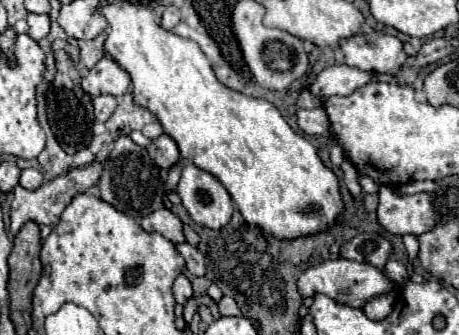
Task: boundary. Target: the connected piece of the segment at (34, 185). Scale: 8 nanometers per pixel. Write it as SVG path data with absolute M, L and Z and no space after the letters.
M24 169L20 175L20 185L24 189L38 189L44 183L44 175L38 169Z

